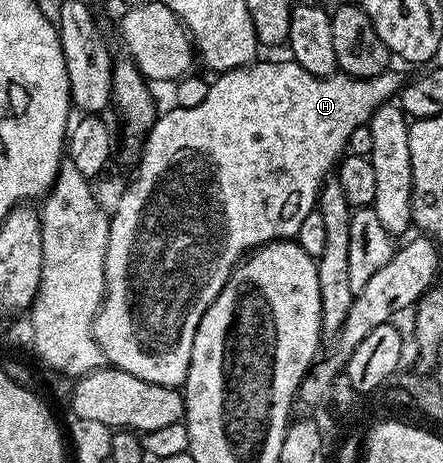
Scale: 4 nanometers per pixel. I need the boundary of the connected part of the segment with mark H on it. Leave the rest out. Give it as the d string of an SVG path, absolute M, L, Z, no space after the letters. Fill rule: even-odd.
M285 58L286 60L265 60L259 59L253 64L247 64L245 68L233 68L231 72L223 72L215 75L210 80L210 89L208 90L208 98L204 98L204 102L200 102L200 106L192 106L191 108L171 107L171 112L166 112L155 119L154 124L150 127L150 131L144 138L146 145L142 148L142 157L138 160L138 177L131 182L126 188L126 193L118 200L118 209L112 212L110 216L110 233L108 234L108 250L106 251L106 296L102 300L102 306L98 310L98 316L94 320L94 337L100 346L102 355L107 365L124 370L128 374L136 374L136 378L144 378L144 382L152 382L156 386L168 386L169 388L181 389L186 383L186 375L188 374L188 366L192 358L192 342L196 338L196 330L200 326L200 318L204 318L204 314L208 310L208 306L212 306L212 302L216 302L216 294L220 294L220 290L224 290L224 286L228 282L228 278L234 272L239 262L247 254L256 248L261 248L263 244L273 244L276 240L294 240L300 230L300 222L304 222L304 218L308 218L308 214L315 211L318 195L322 193L322 186L326 183L328 177L337 169L344 153L347 151L350 139L352 138L352 130L367 127L372 118L372 114L380 106L391 103L401 93L404 83L404 76L395 70L387 70L379 76L373 76L367 80L356 80L352 76L345 74L335 74L332 76L317 76L316 74L308 74L308 70L304 70L304 66L300 66L293 58Z

